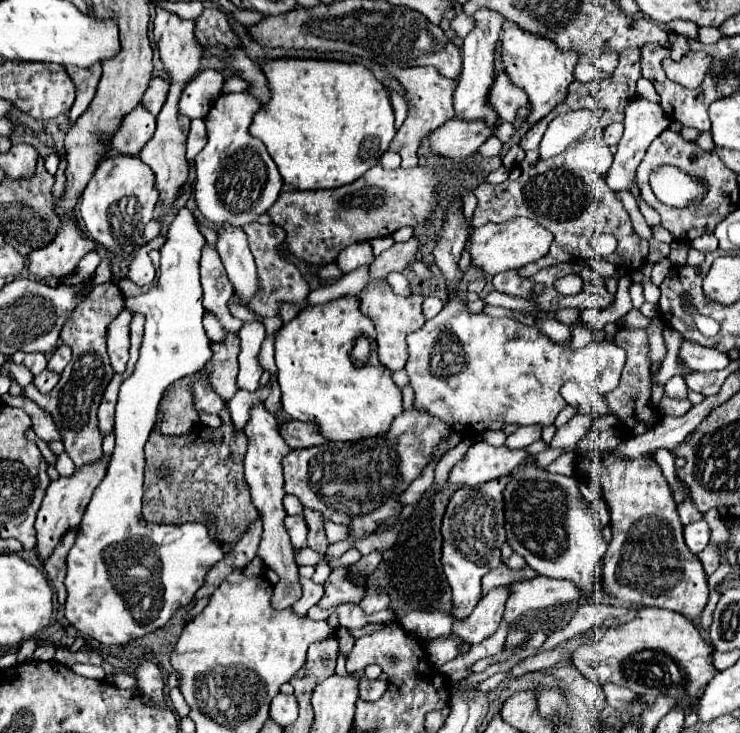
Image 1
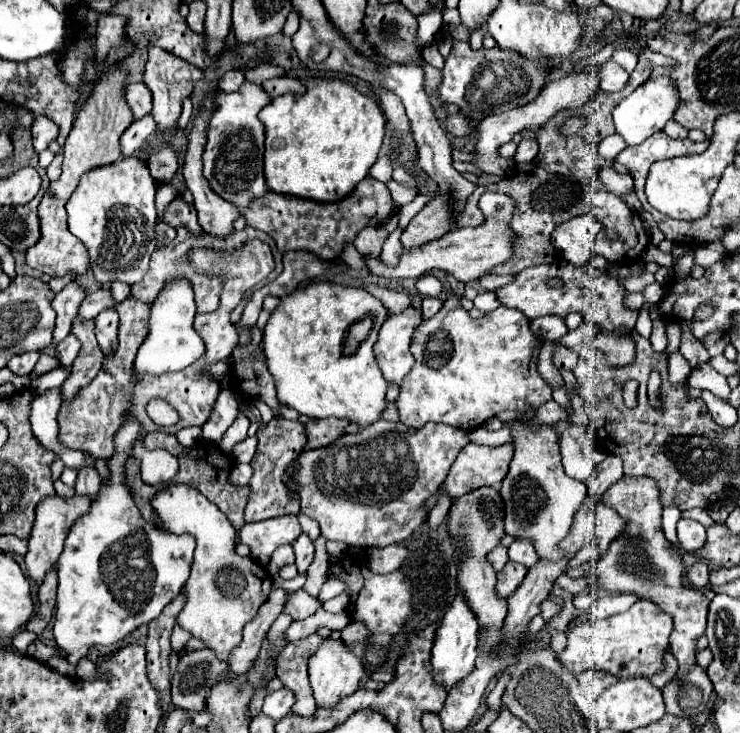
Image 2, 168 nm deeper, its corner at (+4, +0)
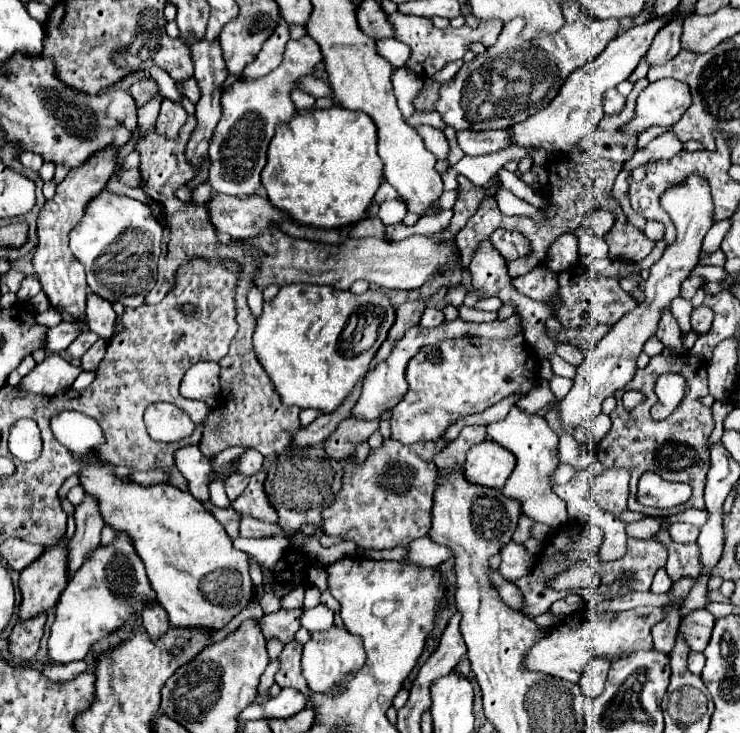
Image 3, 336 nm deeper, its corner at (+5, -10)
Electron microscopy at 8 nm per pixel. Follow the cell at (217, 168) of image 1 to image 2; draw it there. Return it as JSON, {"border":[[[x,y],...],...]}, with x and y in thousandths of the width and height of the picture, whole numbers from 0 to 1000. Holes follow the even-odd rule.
{"border":[[[330,112],[314,128],[292,131],[295,150],[284,161],[281,175],[281,196],[276,207],[276,240],[303,273],[314,276],[322,286],[330,286],[343,267],[354,267],[362,262],[357,237],[354,237],[354,216],[357,216],[357,169],[349,164],[349,153],[368,139],[365,128],[354,120],[354,115]]]}

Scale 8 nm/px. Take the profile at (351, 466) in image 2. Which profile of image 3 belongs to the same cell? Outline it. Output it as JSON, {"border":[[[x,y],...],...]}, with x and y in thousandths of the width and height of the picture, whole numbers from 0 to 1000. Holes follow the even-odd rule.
{"border":[[[518,600],[515,611],[501,614],[493,630],[469,625],[464,633],[461,668],[445,693],[436,696],[436,729],[458,731],[488,748],[536,748],[580,726],[585,674],[591,668],[593,638],[585,622],[607,608],[607,600],[582,600],[547,608],[536,600]]]}

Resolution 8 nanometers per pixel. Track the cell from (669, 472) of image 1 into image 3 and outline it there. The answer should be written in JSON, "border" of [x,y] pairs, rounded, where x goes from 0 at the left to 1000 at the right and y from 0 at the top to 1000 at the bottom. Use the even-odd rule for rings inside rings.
{"border":[[[893,775],[893,778],[885,783],[885,791],[882,791],[880,805],[882,805],[885,810],[893,810],[893,808],[901,808],[901,805],[907,802],[907,797],[909,797],[909,791],[901,786],[899,775]]]}

